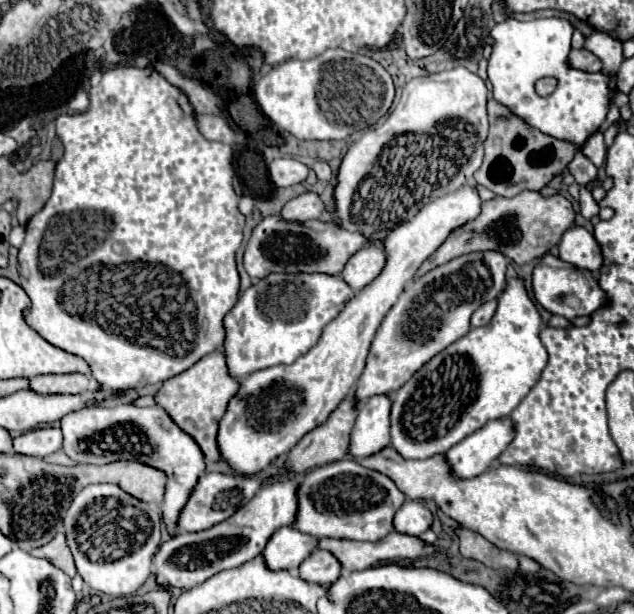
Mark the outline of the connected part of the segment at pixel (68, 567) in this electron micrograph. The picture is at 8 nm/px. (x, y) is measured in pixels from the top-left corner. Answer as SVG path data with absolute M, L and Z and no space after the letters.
M59 532L49 544L41 546L41 548L35 548L29 552L31 556L37 556L37 558L45 558L47 562L51 562L53 566L57 566L59 570L63 570L67 576L75 576L77 568L73 564L73 556L71 552L67 550L67 544L65 544L65 534Z

